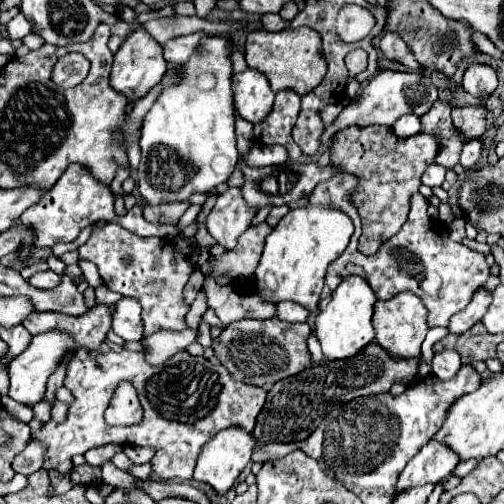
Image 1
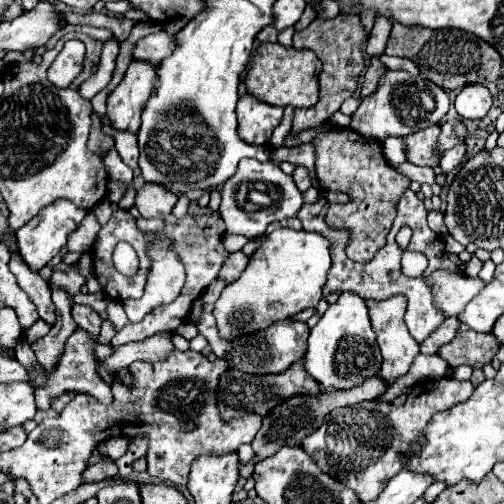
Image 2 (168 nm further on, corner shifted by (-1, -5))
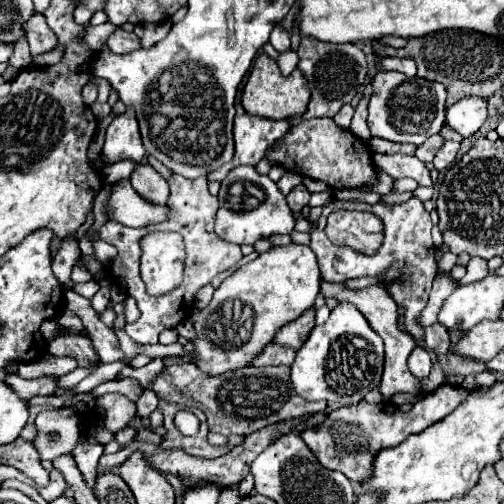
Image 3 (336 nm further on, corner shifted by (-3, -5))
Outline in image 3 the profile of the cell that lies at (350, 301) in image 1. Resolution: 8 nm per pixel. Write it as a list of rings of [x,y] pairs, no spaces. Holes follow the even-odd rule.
[[[338,304],[326,324],[314,326],[308,340],[296,352],[296,360],[290,366],[290,382],[296,394],[304,400],[326,400],[336,406],[358,404],[370,390],[378,388],[384,364],[382,338],[370,328],[356,308],[350,304]]]

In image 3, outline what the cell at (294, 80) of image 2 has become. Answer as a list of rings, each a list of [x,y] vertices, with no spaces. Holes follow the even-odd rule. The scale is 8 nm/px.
[[[260,54],[254,60],[254,66],[252,66],[252,72],[250,72],[246,84],[244,84],[240,102],[242,102],[244,110],[252,116],[270,118],[270,120],[286,120],[292,116],[302,116],[306,112],[308,100],[310,100],[308,82],[304,80],[304,76],[298,68],[290,76],[282,76],[276,60],[272,60],[266,54]]]

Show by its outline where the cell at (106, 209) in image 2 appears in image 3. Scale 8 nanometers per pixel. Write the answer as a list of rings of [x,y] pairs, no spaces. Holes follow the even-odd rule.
[[[96,240],[96,242],[94,242],[94,252],[95,257],[100,260],[100,262],[104,262],[104,264],[116,258],[116,248],[114,248],[112,244],[104,242],[104,240]]]

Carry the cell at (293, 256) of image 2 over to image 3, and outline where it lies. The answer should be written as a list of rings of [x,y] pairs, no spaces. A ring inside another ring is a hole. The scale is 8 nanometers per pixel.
[[[292,242],[288,246],[270,248],[228,276],[220,288],[216,288],[214,298],[206,308],[194,310],[188,316],[196,332],[196,338],[192,340],[194,364],[208,376],[250,366],[284,324],[296,320],[314,306],[318,294],[320,270],[314,252],[308,246]]]

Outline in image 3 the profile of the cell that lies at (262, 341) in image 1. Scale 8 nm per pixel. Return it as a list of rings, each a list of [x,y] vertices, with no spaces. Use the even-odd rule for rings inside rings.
[[[308,308],[308,310],[306,310],[300,318],[296,318],[292,324],[286,324],[286,326],[276,334],[276,340],[274,340],[274,342],[286,344],[286,346],[298,350],[298,348],[306,342],[310,330],[314,328],[314,316],[316,316],[316,308]]]

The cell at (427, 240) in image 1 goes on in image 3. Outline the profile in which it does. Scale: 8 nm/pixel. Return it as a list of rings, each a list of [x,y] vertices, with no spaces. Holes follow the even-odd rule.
[[[410,198],[404,204],[386,206],[386,204],[366,204],[366,202],[330,202],[324,206],[322,216],[316,222],[316,228],[312,228],[312,250],[316,252],[318,266],[322,272],[322,278],[328,282],[346,282],[362,276],[382,276],[382,285],[386,288],[397,305],[405,310],[404,320],[410,334],[416,338],[424,338],[424,328],[416,324],[416,316],[422,312],[422,308],[428,302],[428,292],[432,288],[432,280],[436,276],[436,260],[434,260],[434,244],[430,238],[430,214],[424,210],[422,202],[418,198]],[[334,210],[360,210],[360,212],[372,212],[382,220],[384,226],[384,242],[376,250],[376,254],[366,256],[356,250],[344,250],[342,246],[334,246],[326,232],[324,224],[330,212]]]

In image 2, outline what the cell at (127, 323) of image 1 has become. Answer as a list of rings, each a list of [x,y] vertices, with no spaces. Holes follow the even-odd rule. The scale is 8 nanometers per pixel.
[[[162,240],[150,248],[152,268],[146,284],[146,292],[140,300],[126,300],[124,310],[130,322],[140,322],[154,306],[170,304],[178,298],[184,284],[184,268],[170,250],[170,242]]]

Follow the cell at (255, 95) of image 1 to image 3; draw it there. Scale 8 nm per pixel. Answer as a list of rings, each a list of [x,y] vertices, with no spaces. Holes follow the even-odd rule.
[[[242,114],[234,120],[234,158],[224,168],[210,172],[210,180],[222,182],[236,166],[256,166],[266,148],[272,146],[288,130],[288,120],[268,120]]]

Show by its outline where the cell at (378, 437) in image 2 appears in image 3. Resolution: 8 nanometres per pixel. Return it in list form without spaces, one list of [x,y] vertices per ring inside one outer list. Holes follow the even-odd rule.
[[[442,384],[434,392],[428,392],[418,400],[410,412],[402,412],[394,404],[368,404],[360,402],[348,408],[338,408],[328,414],[326,422],[318,428],[304,430],[300,436],[308,444],[308,448],[316,454],[318,462],[328,470],[338,470],[344,476],[348,476],[352,482],[364,480],[368,472],[372,470],[372,460],[376,452],[382,448],[392,448],[404,442],[410,434],[418,434],[426,430],[428,426],[436,424],[444,416],[448,416],[462,400],[466,400],[466,392],[462,388]]]

